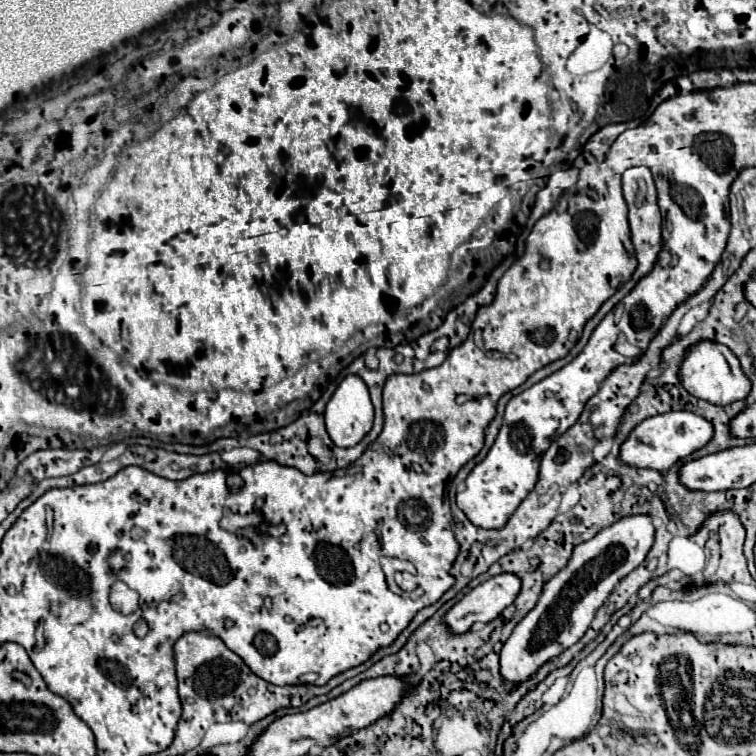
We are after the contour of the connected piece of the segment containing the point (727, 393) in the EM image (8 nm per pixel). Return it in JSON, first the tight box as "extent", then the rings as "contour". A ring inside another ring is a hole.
{"extent":[679,339,751,405],"contour":[[[701,339],[695,345],[687,347],[679,369],[679,379],[691,395],[715,405],[727,405],[737,399],[745,399],[751,389],[751,381],[743,375],[739,359],[731,353],[731,349],[727,345],[713,343],[707,339]]]}

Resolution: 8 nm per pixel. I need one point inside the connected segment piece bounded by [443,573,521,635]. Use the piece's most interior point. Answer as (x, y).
(484, 603)

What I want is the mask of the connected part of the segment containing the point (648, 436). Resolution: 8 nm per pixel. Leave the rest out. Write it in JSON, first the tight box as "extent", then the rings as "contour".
{"extent":[619,411,713,471],"contour":[[[669,411],[663,415],[647,417],[641,421],[629,437],[621,443],[619,449],[619,459],[623,465],[629,467],[639,467],[639,469],[655,469],[655,471],[667,471],[673,463],[679,459],[691,455],[699,447],[703,447],[713,435],[713,427],[707,419],[691,413],[691,411]]]}

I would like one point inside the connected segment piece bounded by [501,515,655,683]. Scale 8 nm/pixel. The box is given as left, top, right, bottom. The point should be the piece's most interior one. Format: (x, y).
(568, 603)

